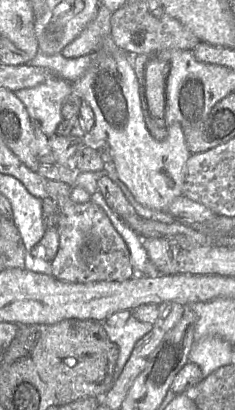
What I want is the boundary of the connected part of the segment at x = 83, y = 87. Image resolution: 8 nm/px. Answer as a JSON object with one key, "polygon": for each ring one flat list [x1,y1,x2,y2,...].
{"polygon":[[111,37,104,46,94,53,87,71,73,84,73,91,92,108,95,115,95,127,86,134,88,141,107,141,119,179,127,186,135,199,142,205,154,210,166,210,170,203,182,195,186,176,186,163,191,156,187,147,183,128,179,123,169,126,164,141,157,141,146,126,141,105,139,82,132,63,132,57,118,47]]}

